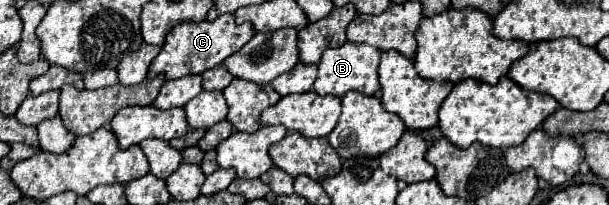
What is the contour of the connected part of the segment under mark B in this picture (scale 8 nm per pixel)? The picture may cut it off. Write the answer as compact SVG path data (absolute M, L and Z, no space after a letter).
M346 42L340 48L328 48L322 54L322 60L318 64L318 78L314 82L314 90L320 96L334 94L334 96L344 96L350 90L358 90L362 94L374 94L380 90L378 84L378 64L380 64L380 54L382 50L368 46L368 44L354 44Z

